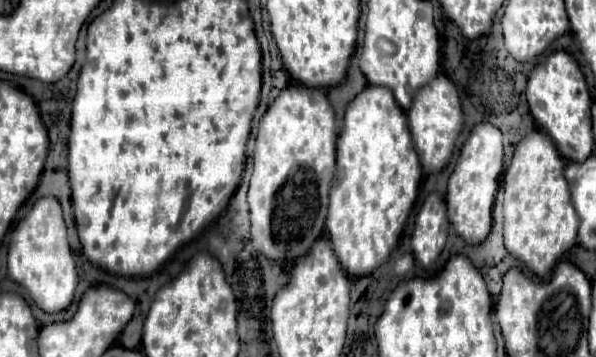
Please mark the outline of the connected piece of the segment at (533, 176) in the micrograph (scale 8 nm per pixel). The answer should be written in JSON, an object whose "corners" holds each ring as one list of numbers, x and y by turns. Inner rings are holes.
{"corners":[[533,131,517,145,511,165,503,175,505,249,539,277,547,275,559,255,569,251,577,239,579,215,571,207,569,185,563,177,565,165,559,159,559,151,555,151,555,143,541,131]]}

